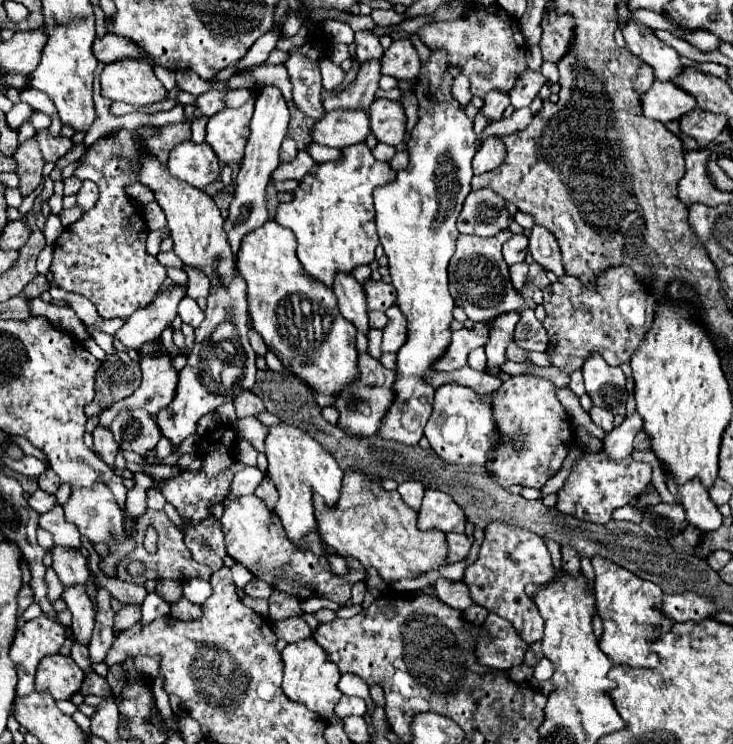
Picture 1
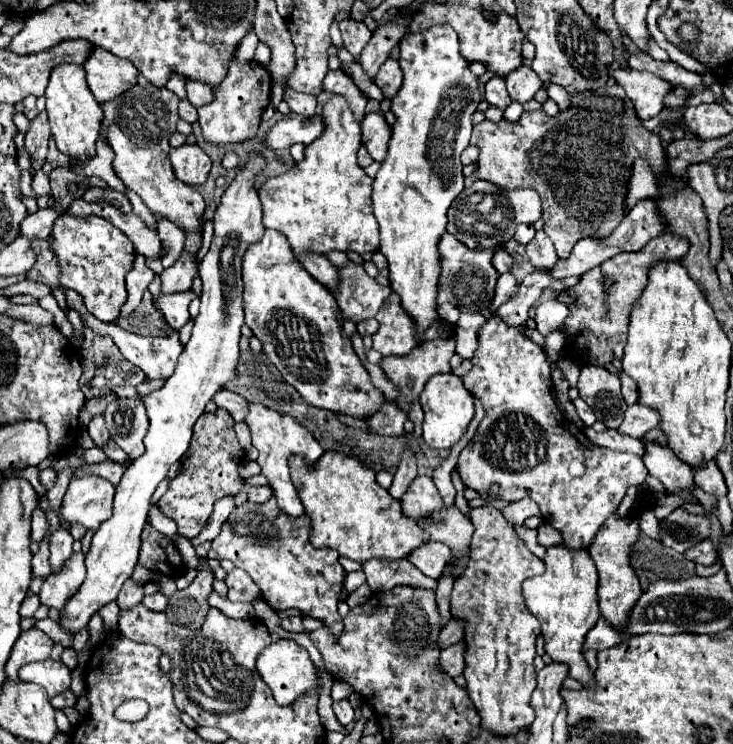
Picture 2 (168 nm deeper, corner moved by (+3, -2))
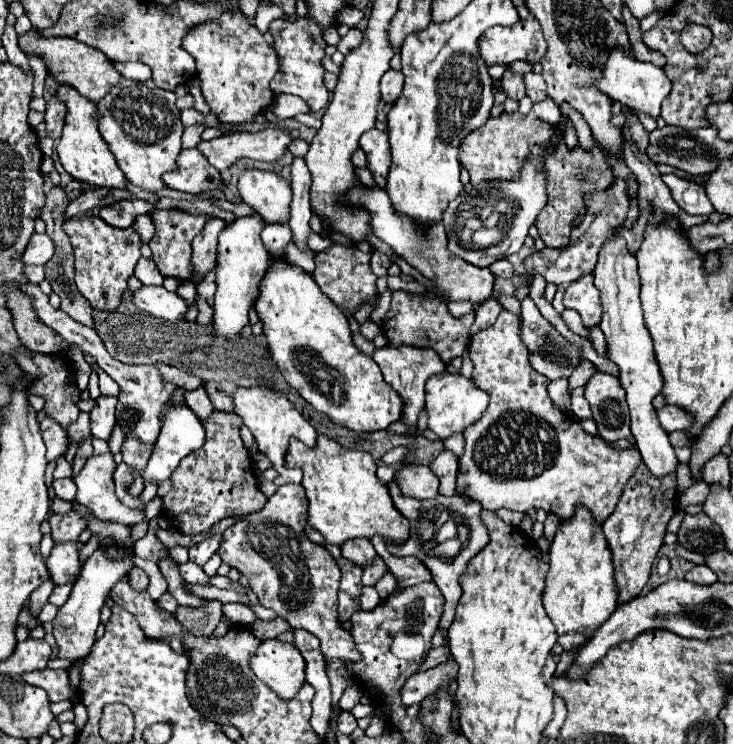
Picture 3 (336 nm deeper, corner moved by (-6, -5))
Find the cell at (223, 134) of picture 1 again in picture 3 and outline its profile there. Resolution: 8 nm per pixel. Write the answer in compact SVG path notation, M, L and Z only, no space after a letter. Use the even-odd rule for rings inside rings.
M225 10L219 20L209 20L193 28L185 34L181 46L195 58L203 96L221 124L253 122L253 118L273 102L269 82L279 70L277 54L263 34L247 22L241 10Z

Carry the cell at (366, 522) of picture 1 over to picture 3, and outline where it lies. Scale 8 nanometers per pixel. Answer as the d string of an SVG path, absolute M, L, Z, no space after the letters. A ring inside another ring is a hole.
M319 434L315 448L307 448L297 440L289 442L285 466L303 470L301 484L309 500L309 524L319 530L329 544L339 546L359 536L371 538L373 534L381 534L395 544L403 544L409 538L409 520L393 506L387 484L375 476L377 464L367 452L343 448L339 442Z

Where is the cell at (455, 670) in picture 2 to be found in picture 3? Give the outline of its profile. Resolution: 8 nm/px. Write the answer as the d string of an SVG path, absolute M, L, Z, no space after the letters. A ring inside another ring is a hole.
M445 662L441 666L427 670L427 672L413 674L401 690L403 706L419 704L423 698L427 698L429 694L439 690L439 686L445 686L455 676L457 676L457 662Z

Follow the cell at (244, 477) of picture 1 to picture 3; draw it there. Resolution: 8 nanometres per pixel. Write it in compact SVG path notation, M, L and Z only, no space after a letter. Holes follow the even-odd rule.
M217 534L215 538L209 538L209 540L205 540L205 542L197 544L197 546L193 546L189 550L189 560L199 564L199 566L203 566L217 552L219 544L221 544L221 534Z

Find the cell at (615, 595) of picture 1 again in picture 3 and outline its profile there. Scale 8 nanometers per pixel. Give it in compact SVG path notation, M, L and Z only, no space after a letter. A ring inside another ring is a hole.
M639 464L639 468L633 472L629 482L625 484L615 512L603 522L603 532L613 552L615 582L619 588L619 600L617 600L619 604L629 602L631 598L639 596L643 586L647 584L653 560L665 538L667 522L677 510L675 498L677 498L677 476L675 474L657 478L649 474L649 470L643 464Z

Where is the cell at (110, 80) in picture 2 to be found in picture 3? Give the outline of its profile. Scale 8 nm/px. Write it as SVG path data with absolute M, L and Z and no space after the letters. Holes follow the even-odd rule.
M29 30L19 36L19 48L25 54L39 56L45 62L47 74L57 84L73 86L79 94L83 94L85 98L89 98L93 102L99 102L121 80L119 72L113 68L111 60L105 58L105 54L101 50L85 46L73 38L45 38L37 30Z

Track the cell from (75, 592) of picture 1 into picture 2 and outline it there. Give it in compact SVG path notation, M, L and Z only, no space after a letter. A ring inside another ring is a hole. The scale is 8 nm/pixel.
M74 553L62 571L46 577L46 581L38 593L40 603L62 609L64 603L68 603L68 599L72 599L72 595L76 595L76 591L80 589L84 575L86 575L84 555Z

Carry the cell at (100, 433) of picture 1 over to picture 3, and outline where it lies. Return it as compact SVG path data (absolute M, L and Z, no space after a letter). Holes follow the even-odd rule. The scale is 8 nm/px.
M99 396L95 400L93 410L89 412L89 416L91 416L91 434L95 438L107 440L111 436L113 426L115 426L115 404L117 404L115 396Z

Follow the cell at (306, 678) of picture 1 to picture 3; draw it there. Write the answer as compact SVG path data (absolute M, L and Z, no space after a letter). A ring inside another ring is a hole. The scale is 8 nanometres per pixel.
M265 640L251 658L253 674L281 698L293 698L305 682L305 660L295 644Z

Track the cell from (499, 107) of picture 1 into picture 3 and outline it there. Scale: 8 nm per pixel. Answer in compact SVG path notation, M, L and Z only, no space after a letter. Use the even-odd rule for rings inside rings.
M507 70L501 78L503 82L503 90L509 98L515 98L515 100L521 100L525 96L525 82L523 82L523 76L521 74L515 74L511 70Z

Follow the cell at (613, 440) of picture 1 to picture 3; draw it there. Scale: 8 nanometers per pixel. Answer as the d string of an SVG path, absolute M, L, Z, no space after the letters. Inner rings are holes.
M665 406L665 408L657 410L657 418L665 432L687 430L693 424L693 414L687 414L687 410L683 410L679 406Z

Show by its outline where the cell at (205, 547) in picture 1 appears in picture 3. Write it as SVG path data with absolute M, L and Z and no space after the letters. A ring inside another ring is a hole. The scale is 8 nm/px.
M207 602L201 608L185 608L179 606L175 610L175 618L177 622L181 622L181 626L185 626L185 630L189 630L189 634L193 636L209 636L215 626L219 624L221 618L221 602Z

